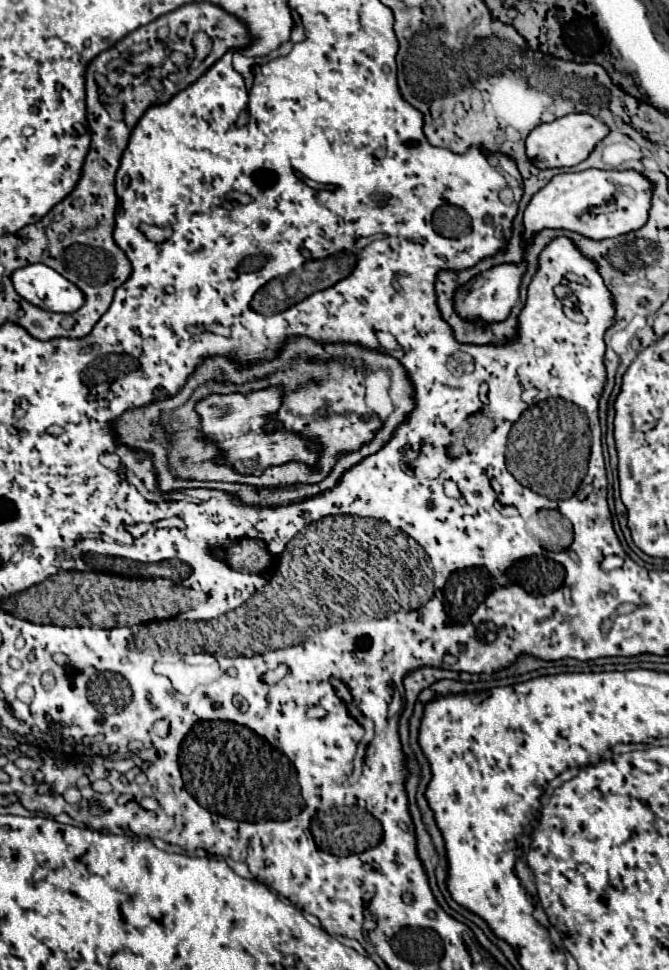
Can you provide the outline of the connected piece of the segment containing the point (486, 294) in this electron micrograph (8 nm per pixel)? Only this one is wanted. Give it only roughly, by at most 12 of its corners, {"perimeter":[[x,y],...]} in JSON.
{"perimeter":[[504,264],[468,290],[458,314],[504,320],[518,300],[526,264]]}

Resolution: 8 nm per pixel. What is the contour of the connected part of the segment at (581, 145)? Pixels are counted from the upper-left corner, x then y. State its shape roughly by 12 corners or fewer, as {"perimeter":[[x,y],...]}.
{"perimeter":[[592,114],[536,126],[526,154],[538,168],[576,166],[610,128]]}

